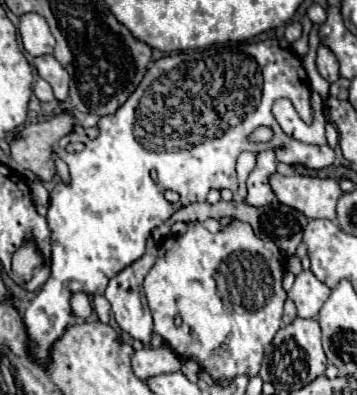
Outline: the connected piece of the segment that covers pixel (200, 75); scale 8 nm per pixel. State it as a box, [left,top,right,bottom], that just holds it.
[24,39,334,365]

